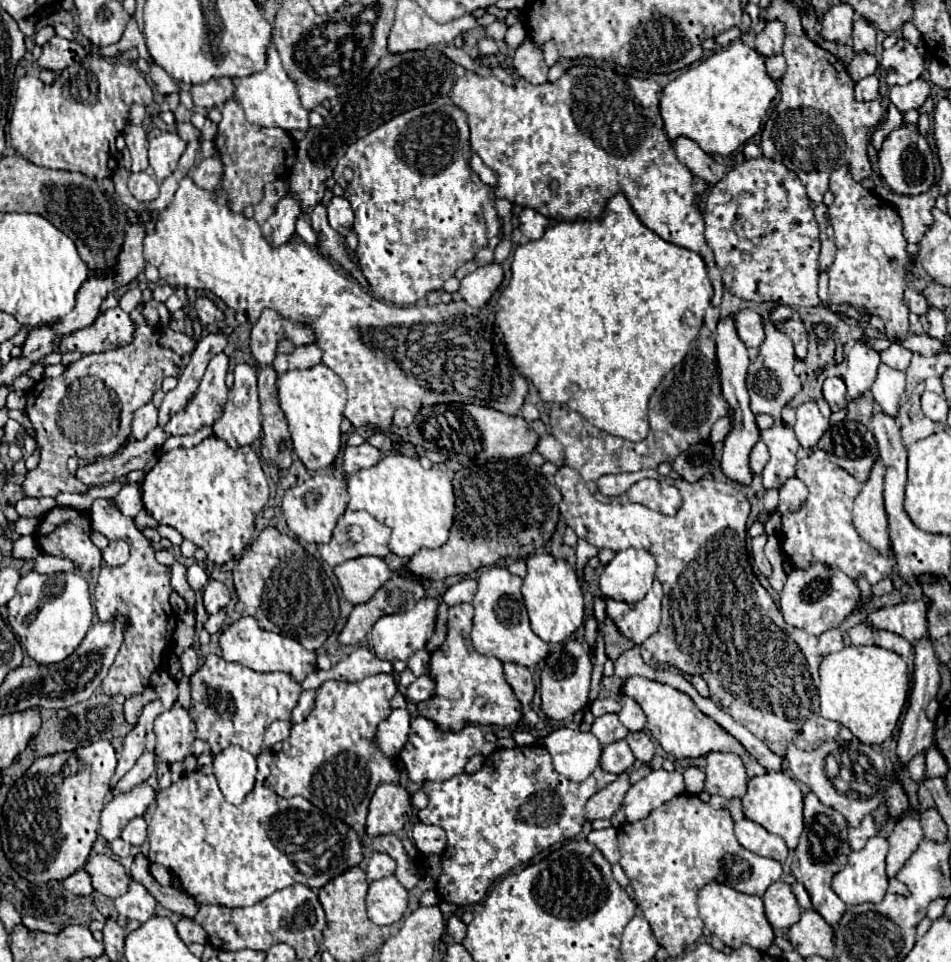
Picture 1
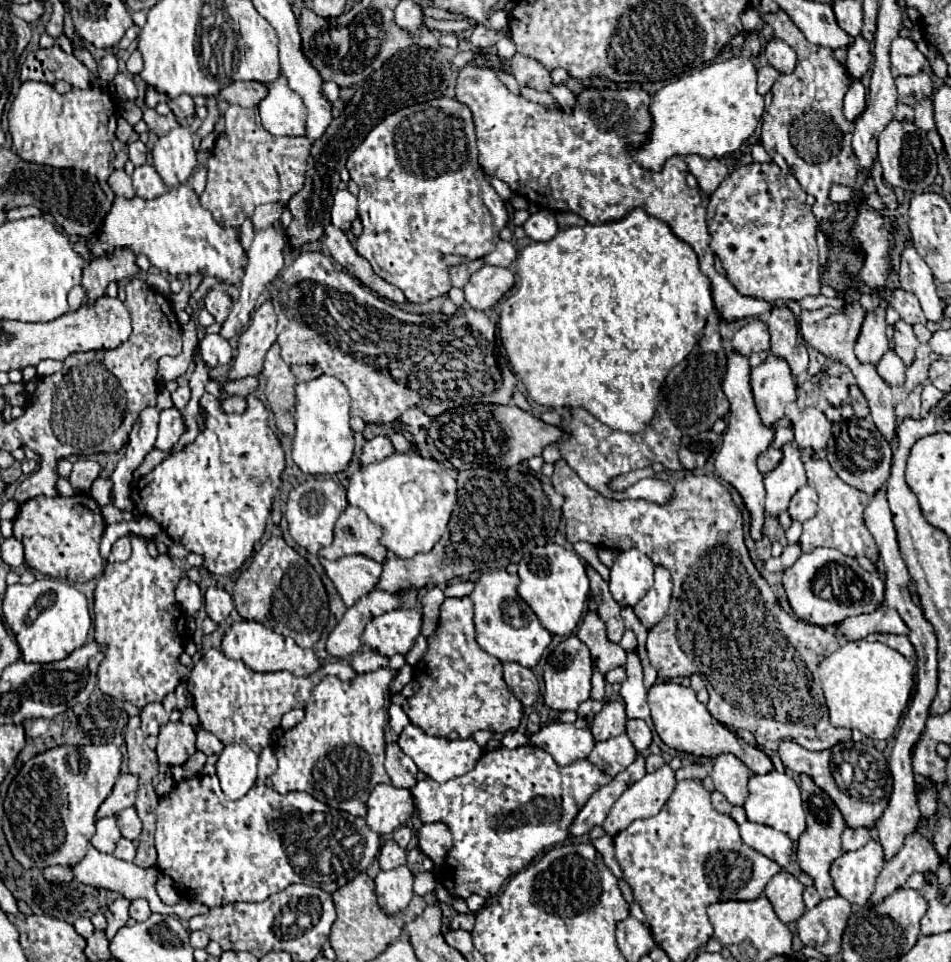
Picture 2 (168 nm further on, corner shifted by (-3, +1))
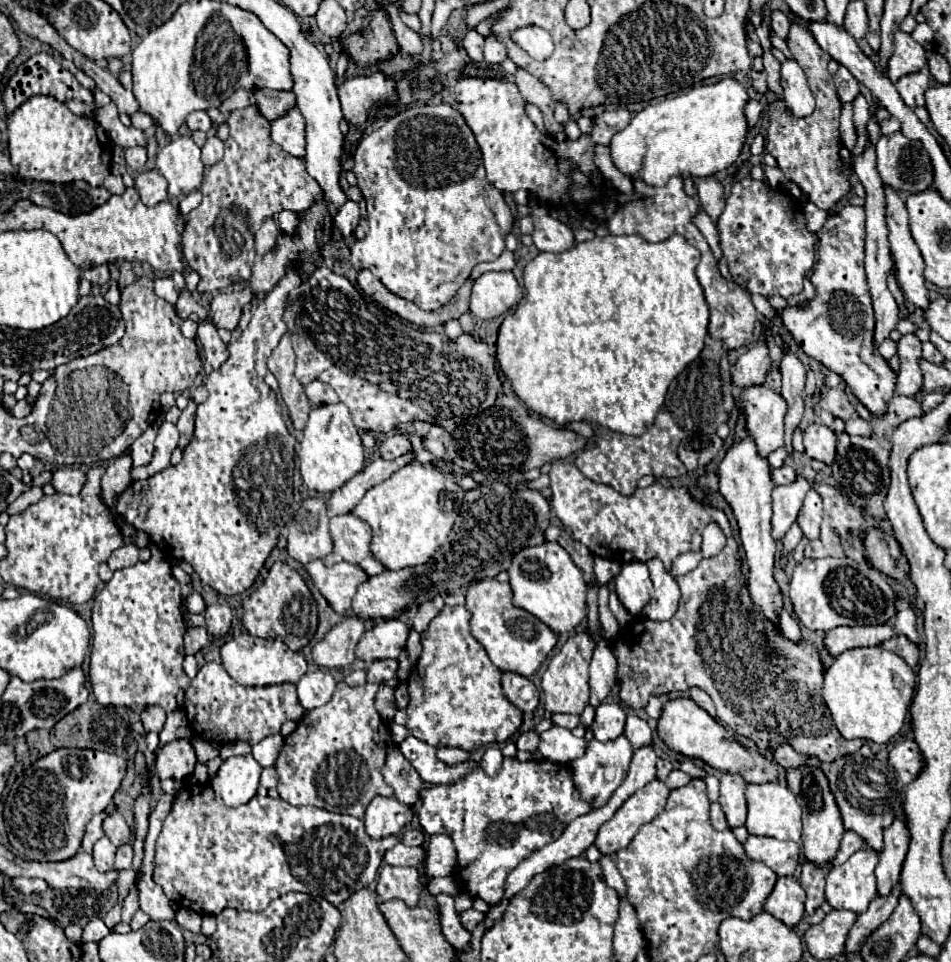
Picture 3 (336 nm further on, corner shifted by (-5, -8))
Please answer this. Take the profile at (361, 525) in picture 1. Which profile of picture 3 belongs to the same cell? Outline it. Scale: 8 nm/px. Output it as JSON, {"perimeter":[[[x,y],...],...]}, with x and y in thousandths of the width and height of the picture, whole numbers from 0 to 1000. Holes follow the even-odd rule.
{"perimeter":[[[371,534],[352,536],[346,543],[346,551],[350,557],[350,574],[340,582],[344,588],[352,584],[369,584],[380,588],[386,599],[396,599],[405,590],[392,580],[388,565],[390,565],[390,549],[386,543]]]}

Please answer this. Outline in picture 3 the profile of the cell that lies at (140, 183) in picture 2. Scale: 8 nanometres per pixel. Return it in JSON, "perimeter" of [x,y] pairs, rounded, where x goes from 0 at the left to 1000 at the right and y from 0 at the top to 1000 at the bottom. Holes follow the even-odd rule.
{"perimeter":[[[165,177],[148,179],[142,185],[142,195],[146,198],[146,204],[152,214],[163,214],[176,208],[176,189]]]}

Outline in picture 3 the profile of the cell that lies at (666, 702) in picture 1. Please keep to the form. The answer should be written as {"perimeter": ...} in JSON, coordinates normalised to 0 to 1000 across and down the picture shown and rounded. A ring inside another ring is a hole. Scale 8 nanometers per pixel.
{"perimeter":[[[710,726],[697,734],[697,742],[693,746],[691,761],[695,769],[710,782],[720,784],[725,788],[739,790],[752,800],[764,800],[769,805],[779,805],[783,813],[807,815],[817,813],[817,794],[798,782],[790,782],[779,775],[752,746],[748,746],[739,736],[735,736],[727,726]]]}

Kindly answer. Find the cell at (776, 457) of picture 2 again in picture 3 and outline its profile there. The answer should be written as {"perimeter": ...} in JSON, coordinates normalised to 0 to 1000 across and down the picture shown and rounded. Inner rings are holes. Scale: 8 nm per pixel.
{"perimeter":[[[821,484],[811,491],[815,503],[834,503],[838,499],[838,491],[832,484]]]}

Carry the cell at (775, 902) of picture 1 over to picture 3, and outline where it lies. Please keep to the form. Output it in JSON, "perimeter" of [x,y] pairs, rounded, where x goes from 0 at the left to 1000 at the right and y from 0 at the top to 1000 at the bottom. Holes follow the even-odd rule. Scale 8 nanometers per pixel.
{"perimeter":[[[817,913],[813,927],[804,938],[804,948],[834,965],[846,950],[846,925],[834,913]]]}

